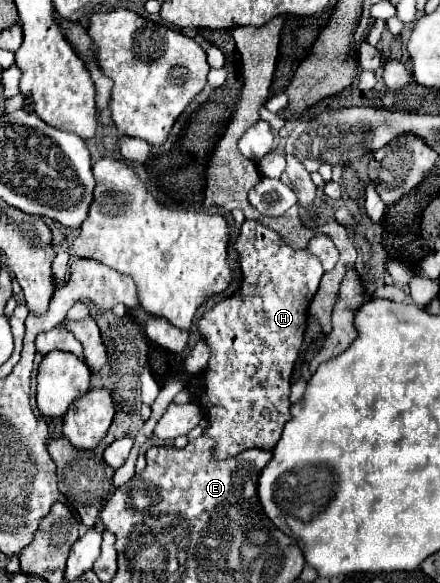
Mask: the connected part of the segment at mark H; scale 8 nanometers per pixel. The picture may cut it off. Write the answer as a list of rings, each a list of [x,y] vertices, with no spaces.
[[[245,221],[241,225],[233,247],[241,269],[241,285],[233,295],[217,301],[197,321],[201,341],[207,343],[211,351],[205,367],[203,395],[197,399],[197,403],[203,413],[203,435],[209,435],[215,441],[215,459],[229,459],[245,449],[271,451],[277,445],[283,425],[289,419],[291,373],[303,343],[307,311],[325,273],[319,259],[309,255],[307,249],[287,247],[275,231],[257,221]]]

